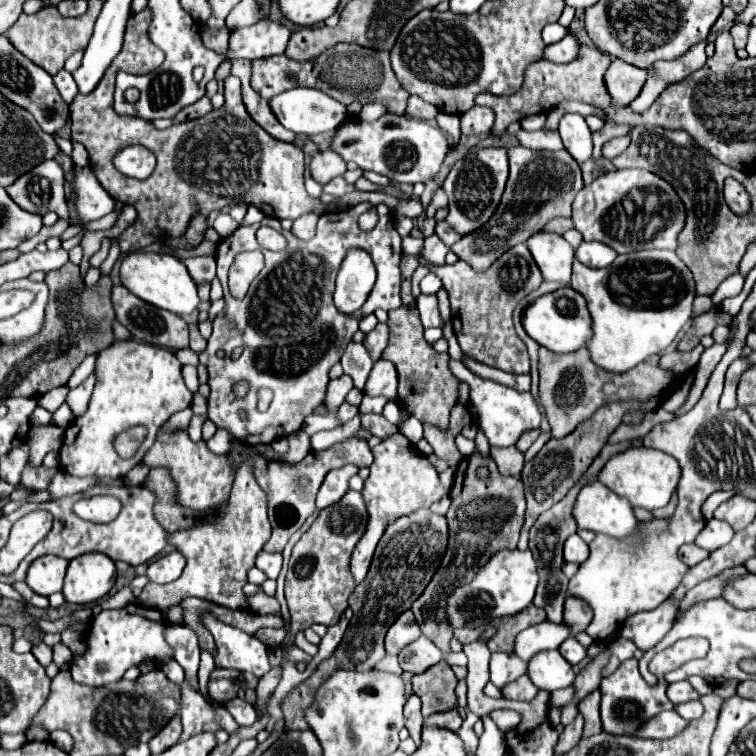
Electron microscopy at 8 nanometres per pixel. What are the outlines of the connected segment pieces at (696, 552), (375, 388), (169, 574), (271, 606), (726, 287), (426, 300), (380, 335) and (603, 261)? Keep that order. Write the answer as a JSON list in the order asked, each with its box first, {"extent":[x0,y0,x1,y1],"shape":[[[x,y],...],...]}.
[{"extent":[678,544,708,566],"shape":[[[686,544],[686,546],[682,546],[682,548],[678,550],[678,556],[680,556],[680,560],[682,560],[686,566],[696,566],[698,562],[702,562],[702,560],[708,556],[708,552],[702,550],[702,548],[698,548],[696,544]]]},{"extent":[364,360,398,400],"shape":[[[378,360],[368,376],[368,382],[364,386],[364,394],[368,396],[384,396],[388,400],[396,398],[398,388],[398,374],[392,362]]]},{"extent":[146,550,186,584],"shape":[[[172,550],[166,556],[160,556],[154,562],[150,562],[146,576],[156,584],[168,584],[168,582],[174,582],[182,574],[184,564],[186,564],[186,558],[180,552]]]},{"extent":[248,590,280,616],"shape":[[[262,590],[256,596],[252,596],[248,602],[250,602],[250,610],[256,612],[256,614],[262,614],[262,616],[264,614],[280,614],[278,600],[266,596]]]},{"extent":[712,272,744,310],"shape":[[[736,272],[736,274],[730,276],[730,278],[726,278],[726,280],[720,284],[720,288],[716,290],[716,294],[712,296],[712,302],[714,302],[714,308],[712,308],[712,310],[718,310],[718,306],[720,306],[720,302],[722,302],[724,298],[728,298],[728,296],[738,296],[738,294],[742,292],[742,286],[744,286],[744,276],[742,276],[740,272]]]},{"extent":[416,294,442,328],"shape":[[[420,294],[416,298],[418,302],[418,312],[420,312],[420,318],[422,318],[422,324],[424,328],[442,328],[442,318],[440,318],[440,312],[438,312],[438,298],[436,294]]]},{"extent":[362,324,388,360],"shape":[[[378,324],[372,332],[366,334],[366,338],[364,338],[362,344],[366,346],[370,358],[372,358],[372,360],[378,360],[380,354],[382,354],[382,350],[384,350],[386,344],[388,344],[388,326],[386,326],[386,324]]]},{"extent":[576,242,618,268],"shape":[[[582,242],[582,246],[576,250],[576,258],[588,268],[606,268],[616,256],[618,254],[602,242]]]}]

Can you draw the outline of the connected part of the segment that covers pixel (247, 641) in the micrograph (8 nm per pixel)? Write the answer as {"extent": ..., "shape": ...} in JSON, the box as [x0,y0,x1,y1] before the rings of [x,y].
{"extent":[202,612,270,676],"shape":[[[204,612],[202,620],[204,628],[210,630],[216,642],[216,664],[220,668],[238,668],[240,672],[252,672],[256,676],[264,676],[270,670],[268,650],[254,636],[220,622],[214,614]]]}

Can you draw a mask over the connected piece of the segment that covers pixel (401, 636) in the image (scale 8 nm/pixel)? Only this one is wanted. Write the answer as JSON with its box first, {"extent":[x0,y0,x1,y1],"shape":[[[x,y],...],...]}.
{"extent":[386,610,420,654],"shape":[[[406,610],[388,628],[388,634],[386,634],[386,652],[388,654],[398,654],[400,648],[404,648],[406,644],[414,642],[418,636],[420,636],[420,628],[416,624],[416,618],[414,618],[414,614],[410,610]]]}

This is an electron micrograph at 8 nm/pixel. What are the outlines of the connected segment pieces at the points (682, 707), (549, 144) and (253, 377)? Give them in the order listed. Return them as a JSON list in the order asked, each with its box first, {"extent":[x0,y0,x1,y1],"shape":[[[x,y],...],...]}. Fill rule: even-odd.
[{"extent":[674,700,704,718],"shape":[[[694,700],[694,702],[684,702],[684,704],[676,704],[674,710],[676,710],[682,718],[700,718],[702,712],[704,712],[704,708],[702,708],[702,704],[700,704],[698,700]]]},{"extent":[516,130,564,150],"shape":[[[520,130],[516,134],[522,146],[530,150],[564,150],[564,144],[558,136],[558,132],[544,132],[544,130],[534,130],[534,132],[524,132]]]},{"extent":[200,202,402,444],"shape":[[[370,202],[356,204],[346,210],[326,212],[318,220],[318,232],[312,240],[304,242],[294,238],[290,232],[280,228],[276,218],[264,218],[258,224],[240,226],[232,236],[222,238],[216,248],[218,262],[218,280],[224,288],[224,314],[220,312],[214,320],[214,332],[208,340],[206,350],[200,354],[200,364],[208,368],[208,418],[218,426],[226,428],[234,438],[244,444],[270,444],[280,436],[290,436],[298,432],[310,414],[326,416],[330,410],[326,406],[326,386],[330,382],[328,370],[340,360],[340,350],[352,340],[352,334],[358,330],[358,322],[364,314],[378,308],[398,310],[402,308],[400,300],[400,234],[394,228],[394,214],[386,204],[374,206],[378,210],[378,224],[370,232],[358,228],[358,216],[370,210]],[[260,226],[276,228],[286,238],[286,248],[272,252],[264,250],[256,242],[256,230]],[[352,246],[366,246],[366,252],[372,256],[378,278],[376,286],[366,300],[364,310],[354,314],[342,314],[332,302],[332,268],[330,262],[340,260]],[[260,250],[264,254],[264,268],[254,278],[246,298],[240,302],[232,298],[228,290],[228,268],[240,252]],[[234,348],[242,348],[242,356],[232,362],[230,354]],[[222,350],[224,358],[218,358],[216,352]],[[238,380],[250,382],[250,392],[244,398],[236,398],[234,384]],[[270,388],[274,398],[266,412],[256,408],[256,390]]]}]

